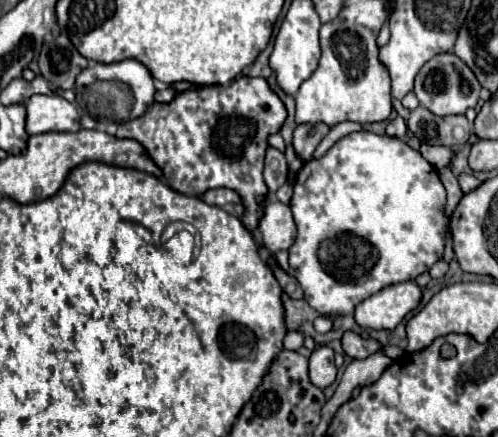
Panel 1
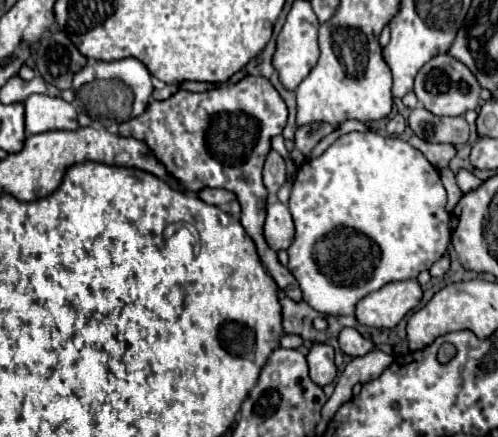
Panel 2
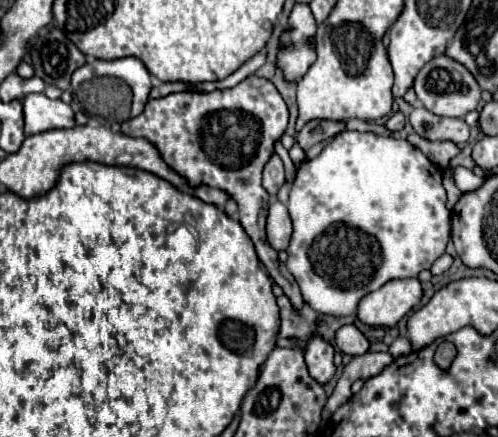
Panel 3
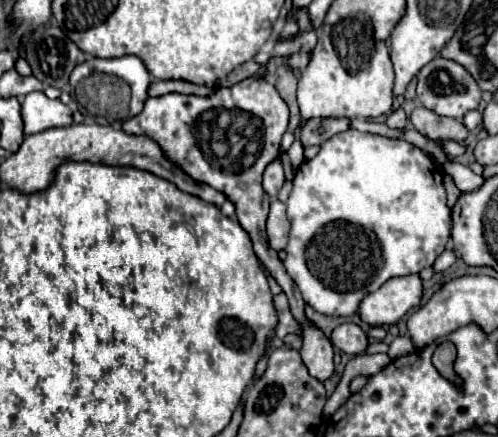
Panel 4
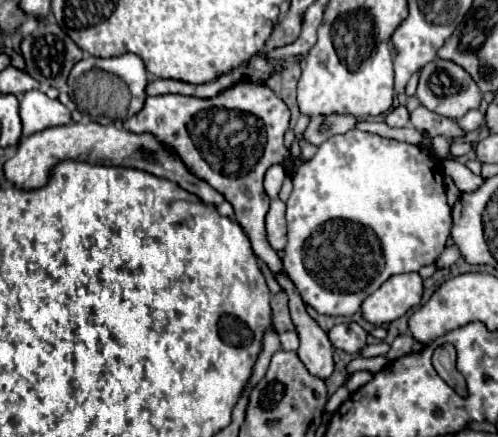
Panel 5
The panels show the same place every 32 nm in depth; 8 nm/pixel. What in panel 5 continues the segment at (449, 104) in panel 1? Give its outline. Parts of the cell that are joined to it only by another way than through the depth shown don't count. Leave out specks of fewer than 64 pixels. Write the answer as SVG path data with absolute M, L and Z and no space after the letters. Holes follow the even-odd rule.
M442 58L428 62L420 70L420 82L418 82L416 96L418 96L420 104L426 106L428 110L432 110L440 116L454 118L454 120L460 120L468 110L478 108L478 104L482 100L482 92L480 92L478 84L472 80L472 76L458 64L454 64L450 60L442 60Z

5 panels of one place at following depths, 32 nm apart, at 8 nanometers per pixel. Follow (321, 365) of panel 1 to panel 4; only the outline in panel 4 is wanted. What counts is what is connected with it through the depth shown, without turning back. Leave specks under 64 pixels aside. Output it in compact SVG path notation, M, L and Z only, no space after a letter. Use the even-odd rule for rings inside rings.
M258 76L246 78L232 88L220 88L212 96L168 94L160 98L148 98L144 110L122 124L122 130L128 134L152 138L162 148L168 162L176 164L192 180L222 190L236 204L238 222L252 238L256 256L266 266L270 276L282 286L284 294L290 300L292 314L304 324L304 346L300 354L310 376L326 382L334 374L332 342L318 328L306 322L300 290L280 262L278 252L272 250L266 242L268 194L262 188L262 172L266 164L278 156L278 146L286 128L286 102L272 84Z

